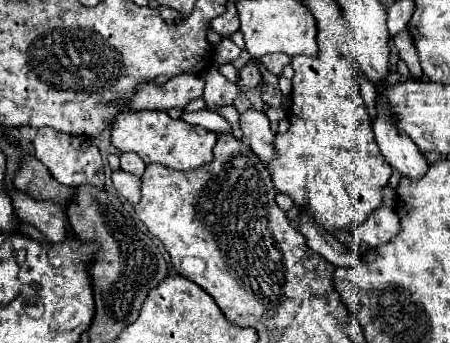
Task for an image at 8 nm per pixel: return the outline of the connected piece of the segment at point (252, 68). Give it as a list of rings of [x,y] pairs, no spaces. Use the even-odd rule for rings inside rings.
[[[247,63],[247,65],[239,71],[239,75],[241,75],[241,81],[243,81],[247,87],[257,87],[259,81],[261,81],[261,71],[259,71],[259,67],[257,67],[255,63]]]

